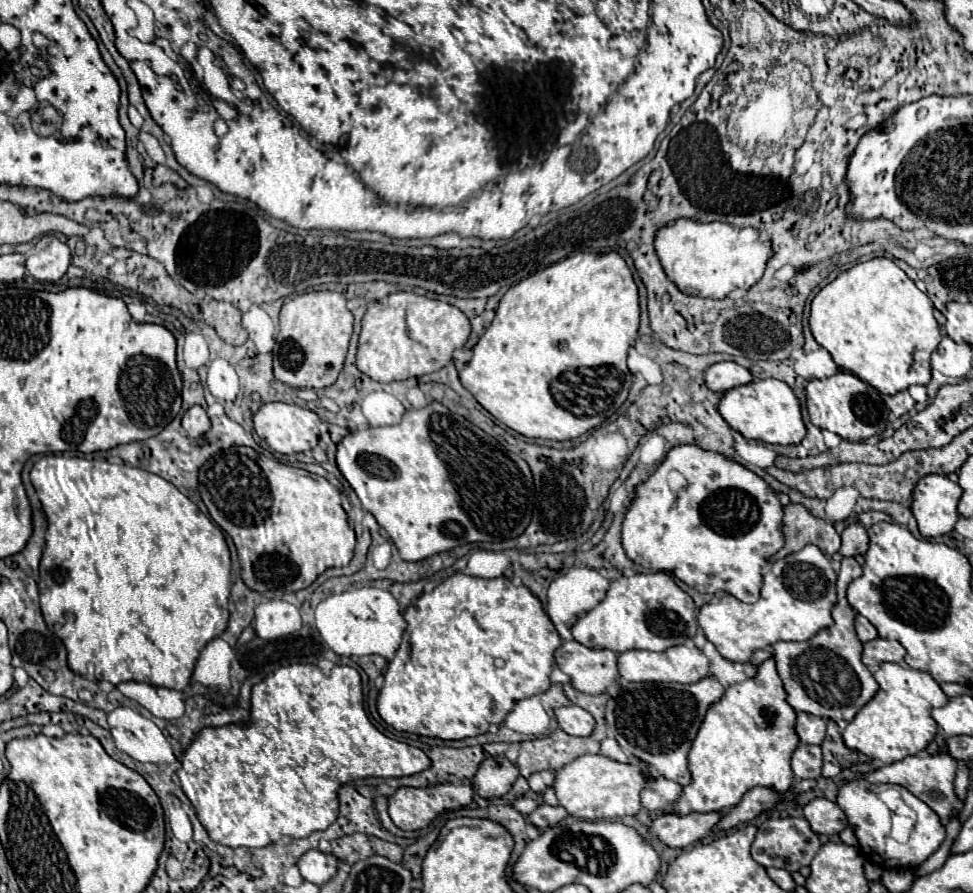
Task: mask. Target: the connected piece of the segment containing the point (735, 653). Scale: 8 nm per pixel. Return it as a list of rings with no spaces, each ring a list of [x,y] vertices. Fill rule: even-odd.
[[[805,545],[801,551],[771,563],[763,571],[759,601],[743,603],[733,595],[723,595],[703,605],[697,621],[705,637],[725,659],[747,663],[757,649],[765,649],[777,641],[807,641],[817,631],[831,627],[831,611],[837,603],[835,579],[831,559],[823,555],[817,545]]]

